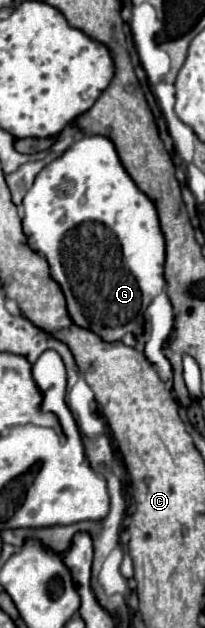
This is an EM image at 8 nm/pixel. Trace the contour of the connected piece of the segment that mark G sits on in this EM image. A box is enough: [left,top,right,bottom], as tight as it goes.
[22,136,165,342]

